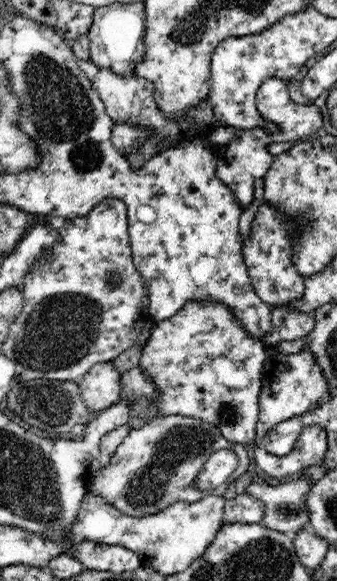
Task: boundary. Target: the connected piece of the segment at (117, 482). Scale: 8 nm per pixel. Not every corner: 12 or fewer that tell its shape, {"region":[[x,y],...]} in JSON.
{"region":[[180,415],[131,429],[85,497],[130,517],[227,488],[193,487],[216,426]]}

